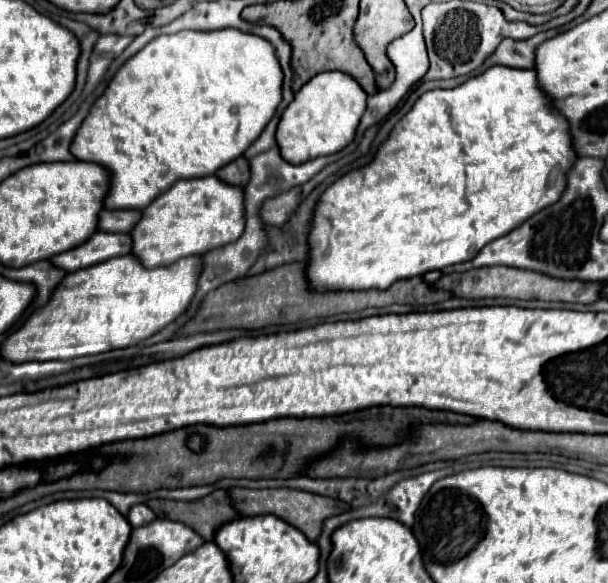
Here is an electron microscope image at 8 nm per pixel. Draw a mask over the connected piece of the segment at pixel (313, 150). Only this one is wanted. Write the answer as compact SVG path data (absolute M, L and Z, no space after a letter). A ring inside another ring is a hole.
M320 72L310 78L286 106L276 128L276 144L288 162L308 162L340 152L354 140L360 116L366 110L366 92L344 72Z

